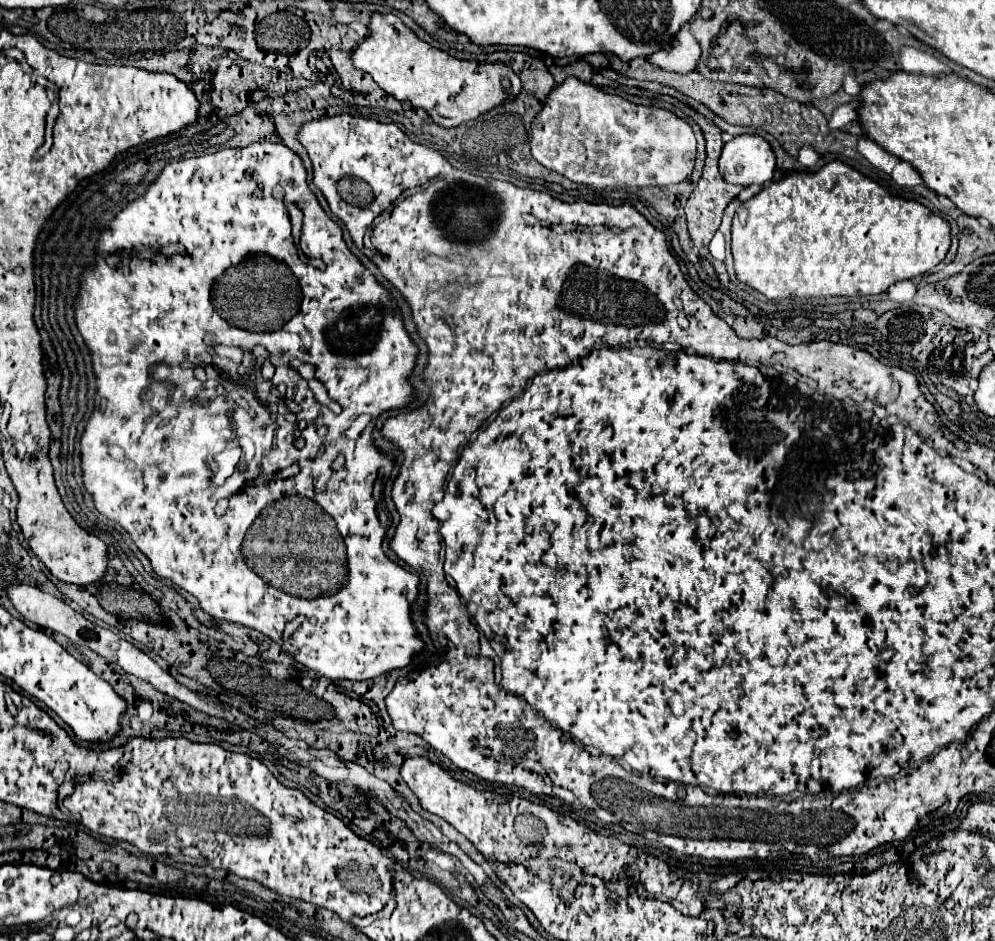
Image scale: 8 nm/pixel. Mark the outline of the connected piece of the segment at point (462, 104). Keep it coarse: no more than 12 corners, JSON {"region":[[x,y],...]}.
{"region":[[392,13],[354,67],[446,129],[522,91],[504,63],[454,59]]}

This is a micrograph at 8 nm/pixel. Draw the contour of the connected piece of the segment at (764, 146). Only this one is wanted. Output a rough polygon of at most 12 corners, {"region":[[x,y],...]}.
{"region":[[760,135],[724,145],[720,175],[740,187],[772,181],[776,155]]}

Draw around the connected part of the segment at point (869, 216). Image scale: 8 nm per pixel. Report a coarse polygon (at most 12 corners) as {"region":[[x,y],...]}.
{"region":[[838,159],[734,215],[768,299],[880,295],[950,223]]}

